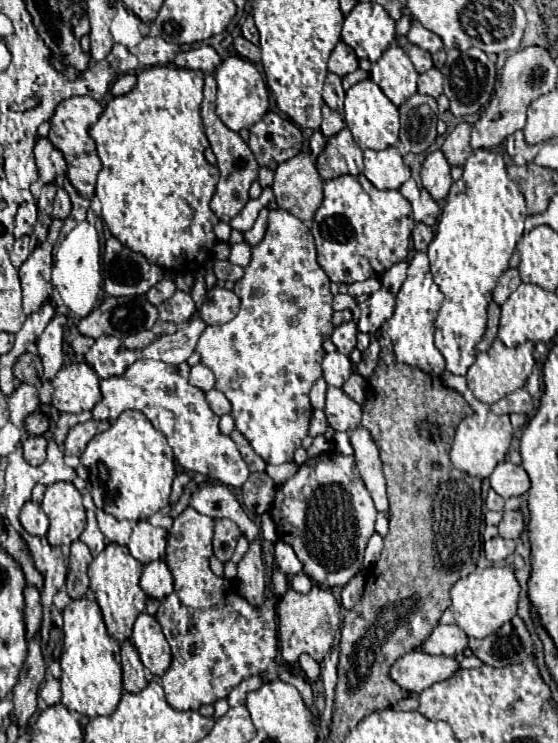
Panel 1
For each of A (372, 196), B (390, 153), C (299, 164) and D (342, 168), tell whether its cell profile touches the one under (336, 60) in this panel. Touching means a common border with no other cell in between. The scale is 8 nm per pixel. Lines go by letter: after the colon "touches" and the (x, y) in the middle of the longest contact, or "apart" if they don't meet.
A: apart
B: apart
C: apart
D: apart

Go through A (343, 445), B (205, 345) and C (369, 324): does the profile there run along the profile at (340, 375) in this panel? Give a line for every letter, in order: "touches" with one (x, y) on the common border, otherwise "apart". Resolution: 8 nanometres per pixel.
A: apart
B: touches (321, 364)
C: apart

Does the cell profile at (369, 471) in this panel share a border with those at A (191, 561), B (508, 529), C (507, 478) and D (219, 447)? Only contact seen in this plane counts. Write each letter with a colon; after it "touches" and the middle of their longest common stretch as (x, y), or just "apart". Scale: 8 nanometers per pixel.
A: apart
B: apart
C: apart
D: apart

